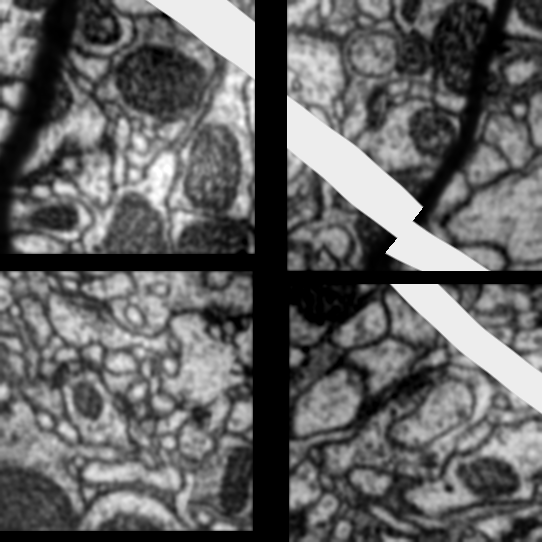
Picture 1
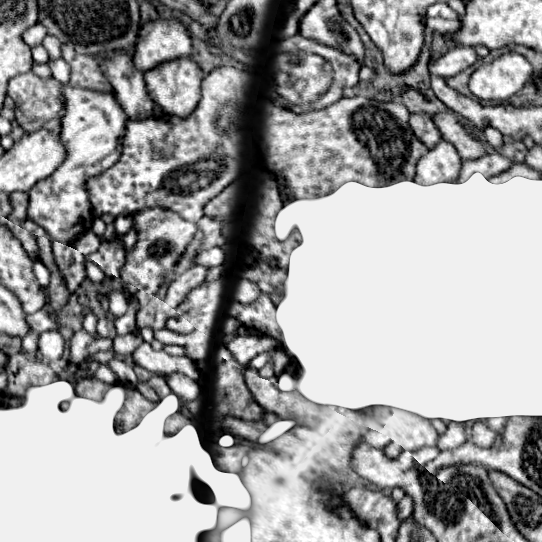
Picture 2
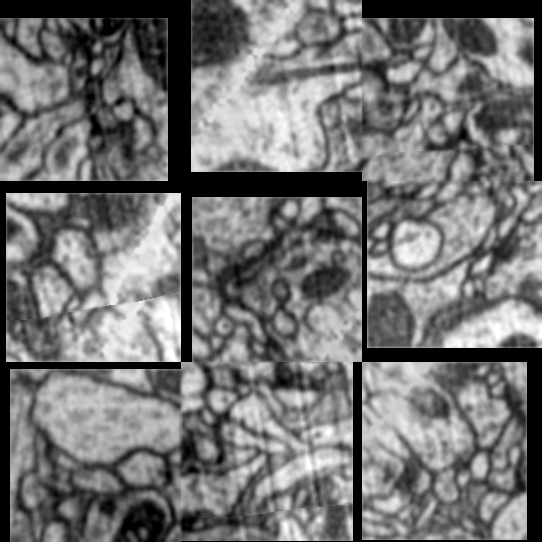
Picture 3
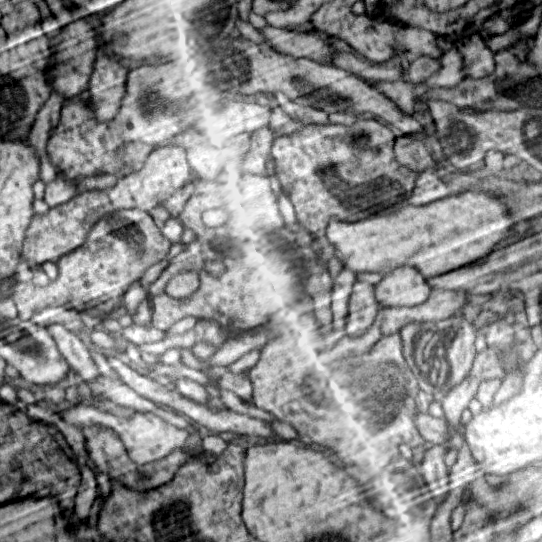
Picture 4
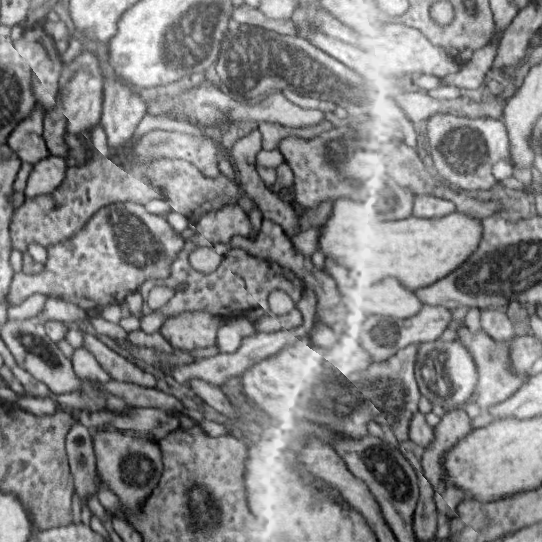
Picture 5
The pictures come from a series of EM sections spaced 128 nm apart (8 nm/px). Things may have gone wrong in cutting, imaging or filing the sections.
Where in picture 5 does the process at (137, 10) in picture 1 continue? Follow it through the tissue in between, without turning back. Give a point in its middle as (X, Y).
(389, 300)

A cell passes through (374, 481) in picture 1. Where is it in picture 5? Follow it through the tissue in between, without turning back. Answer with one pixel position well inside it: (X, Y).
(121, 246)

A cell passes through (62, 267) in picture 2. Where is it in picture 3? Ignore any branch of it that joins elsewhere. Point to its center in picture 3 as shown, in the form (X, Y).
(488, 415)

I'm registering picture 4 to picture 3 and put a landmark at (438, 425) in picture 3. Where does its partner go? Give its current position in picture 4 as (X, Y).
(105, 248)

